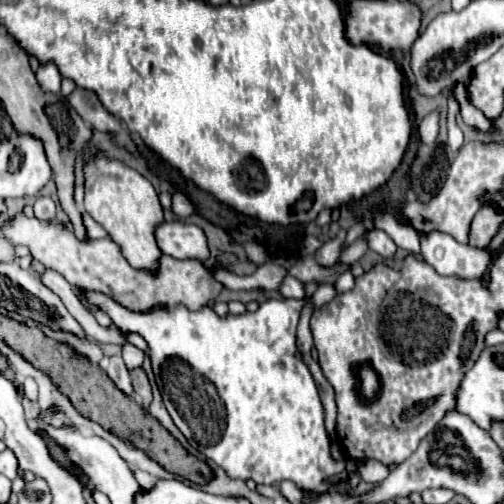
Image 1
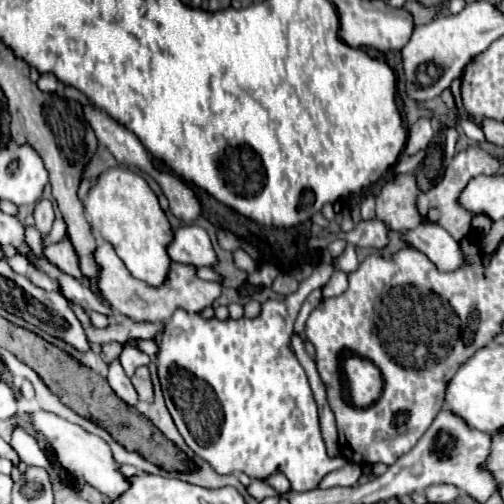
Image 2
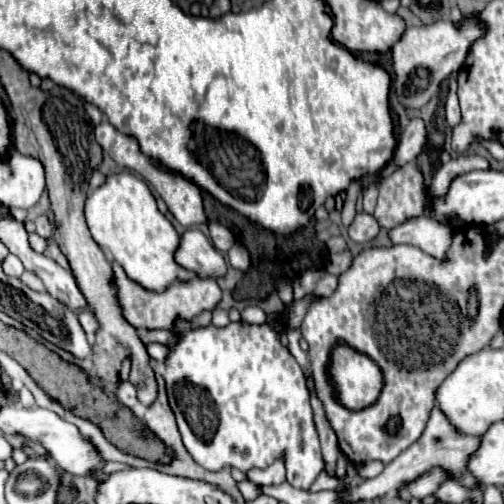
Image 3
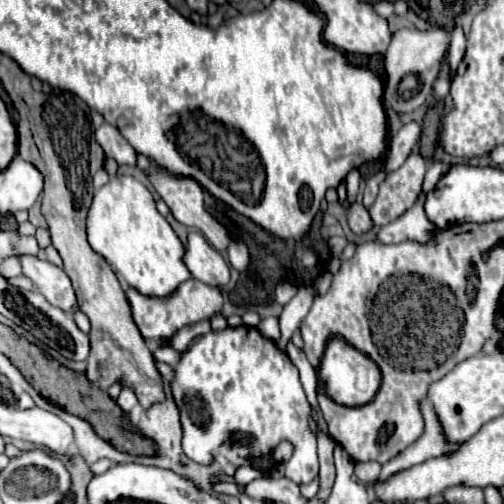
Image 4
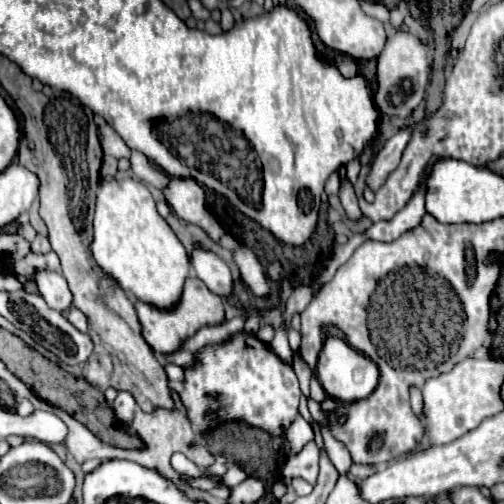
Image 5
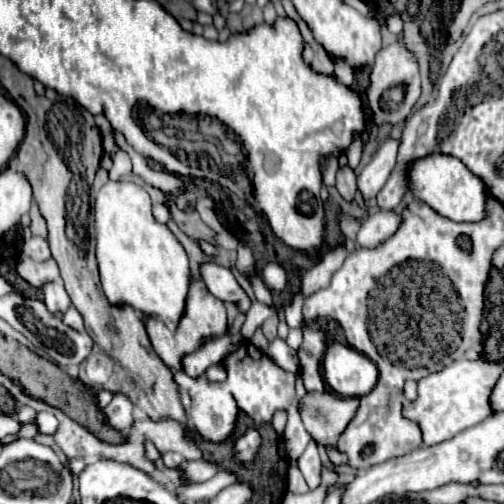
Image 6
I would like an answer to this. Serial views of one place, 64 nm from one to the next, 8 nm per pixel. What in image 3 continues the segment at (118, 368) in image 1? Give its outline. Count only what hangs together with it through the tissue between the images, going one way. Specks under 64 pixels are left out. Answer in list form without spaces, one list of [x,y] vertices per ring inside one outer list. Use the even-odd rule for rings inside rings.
[[[124,380],[124,382],[118,384],[116,396],[118,396],[118,400],[120,400],[124,406],[128,406],[128,408],[132,408],[132,406],[138,402],[138,398],[136,398],[136,388],[134,388],[128,380]]]

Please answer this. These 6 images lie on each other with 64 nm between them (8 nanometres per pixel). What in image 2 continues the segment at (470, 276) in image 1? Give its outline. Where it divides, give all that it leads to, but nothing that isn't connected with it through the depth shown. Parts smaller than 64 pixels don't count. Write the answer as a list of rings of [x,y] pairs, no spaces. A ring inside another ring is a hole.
[[[420,222],[414,230],[406,230],[402,240],[420,250],[440,272],[454,272],[468,260],[460,244],[438,224]]]

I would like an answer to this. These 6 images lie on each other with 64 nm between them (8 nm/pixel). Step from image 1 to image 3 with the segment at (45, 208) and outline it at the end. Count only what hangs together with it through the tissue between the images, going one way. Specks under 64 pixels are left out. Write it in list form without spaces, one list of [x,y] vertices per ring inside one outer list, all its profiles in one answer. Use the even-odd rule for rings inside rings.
[[[38,216],[36,218],[36,234],[40,234],[42,238],[50,238],[52,234],[52,222],[48,220],[48,216]]]

